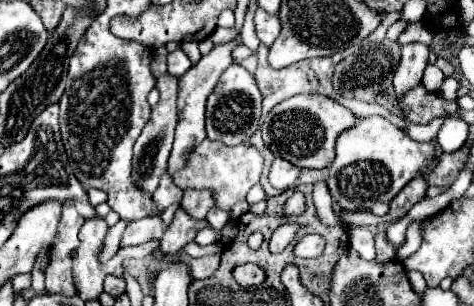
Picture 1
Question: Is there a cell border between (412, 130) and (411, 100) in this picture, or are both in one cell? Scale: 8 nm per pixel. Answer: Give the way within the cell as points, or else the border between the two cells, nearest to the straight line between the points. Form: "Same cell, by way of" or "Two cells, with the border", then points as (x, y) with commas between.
Two cells, with the border (408, 123), (426, 125), (434, 119), (445, 117), (450, 113), (459, 112)

